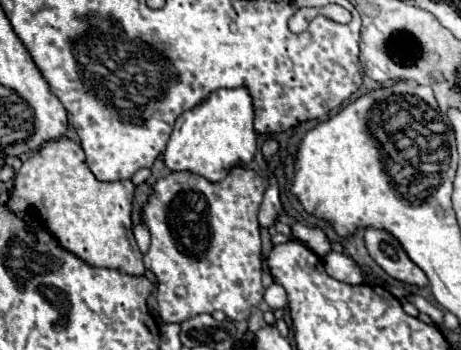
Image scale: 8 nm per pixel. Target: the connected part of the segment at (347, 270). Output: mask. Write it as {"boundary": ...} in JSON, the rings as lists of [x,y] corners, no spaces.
{"boundary":[[[332,251],[328,257],[324,257],[324,267],[326,267],[328,275],[338,281],[344,281],[350,285],[368,283],[366,273],[360,269],[360,265],[356,261],[352,261],[350,257],[346,257],[344,253]]]}

